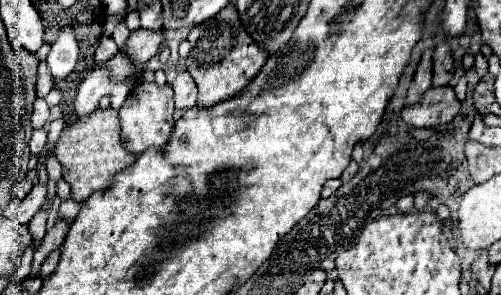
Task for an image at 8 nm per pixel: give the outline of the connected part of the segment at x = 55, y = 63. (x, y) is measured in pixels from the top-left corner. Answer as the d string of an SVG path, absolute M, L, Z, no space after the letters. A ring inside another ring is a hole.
M71 24L59 28L57 38L51 42L51 50L45 58L45 62L51 68L51 74L55 78L63 78L69 72L75 70L79 58L79 42L75 38L75 30Z

